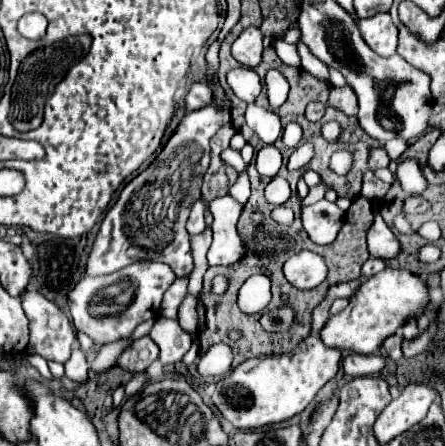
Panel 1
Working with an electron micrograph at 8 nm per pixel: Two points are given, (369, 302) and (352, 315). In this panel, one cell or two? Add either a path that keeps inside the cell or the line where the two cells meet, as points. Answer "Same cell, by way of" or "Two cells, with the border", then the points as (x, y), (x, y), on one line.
Same cell, by way of (360, 309)

